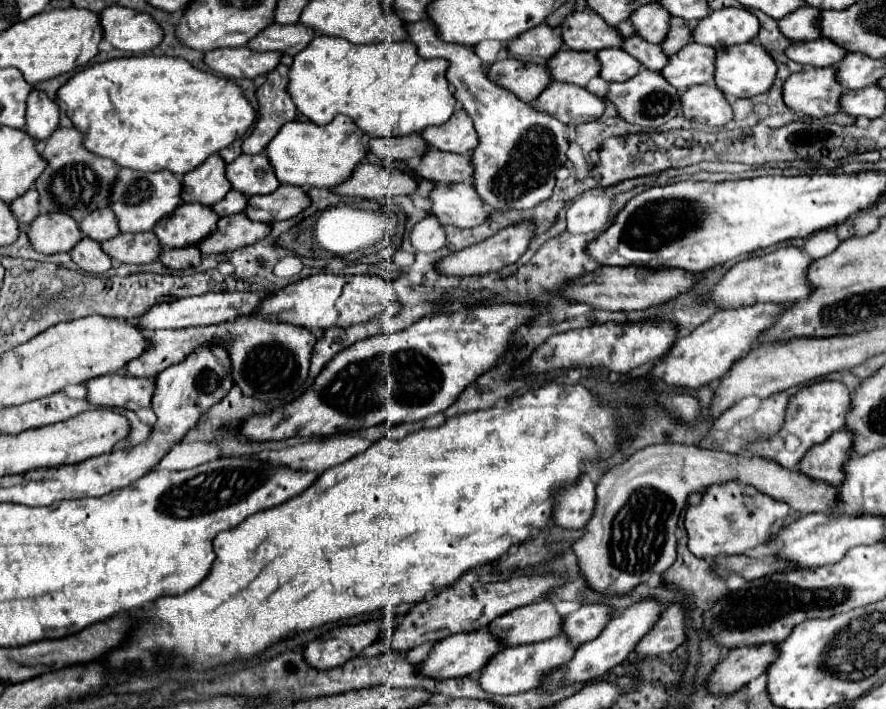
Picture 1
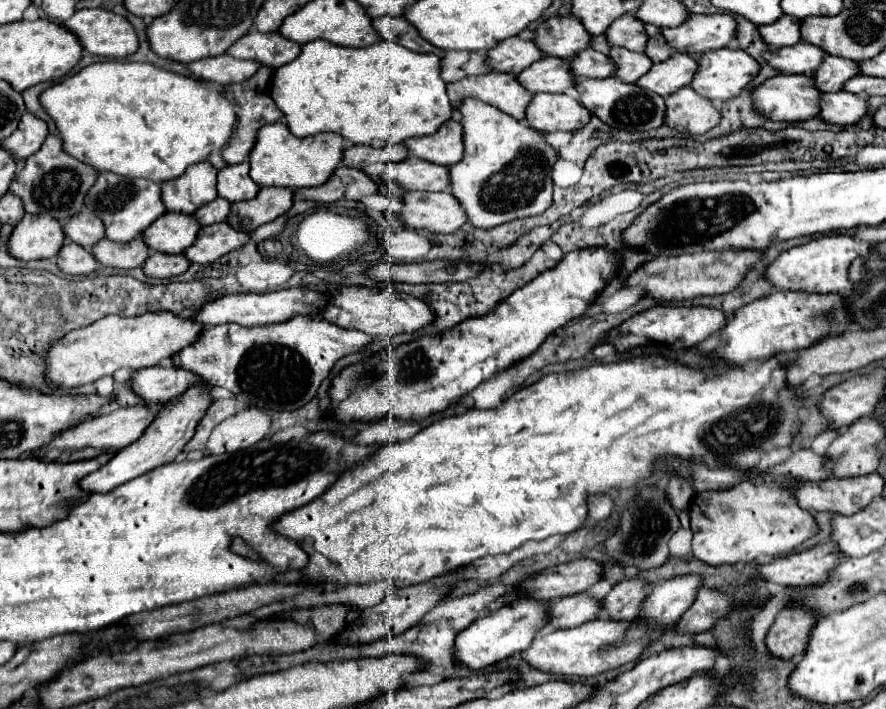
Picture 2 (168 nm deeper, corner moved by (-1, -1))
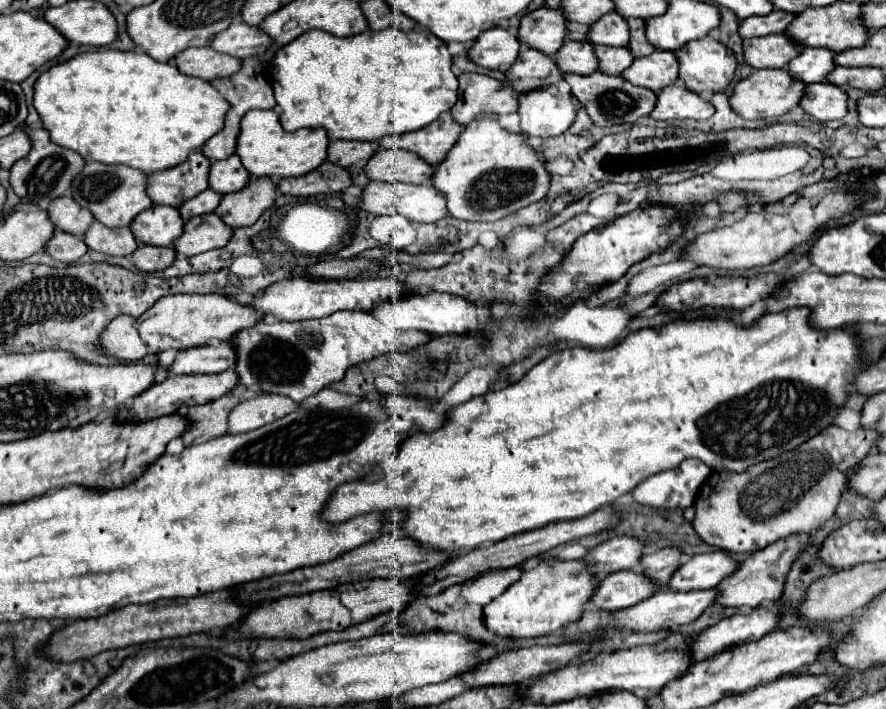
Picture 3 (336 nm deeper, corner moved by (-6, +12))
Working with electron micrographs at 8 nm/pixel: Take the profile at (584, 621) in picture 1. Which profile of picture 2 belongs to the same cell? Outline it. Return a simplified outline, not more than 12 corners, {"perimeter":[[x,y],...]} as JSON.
{"perimeter":[[622,580],[604,598],[604,614],[634,620],[648,596],[644,580]]}

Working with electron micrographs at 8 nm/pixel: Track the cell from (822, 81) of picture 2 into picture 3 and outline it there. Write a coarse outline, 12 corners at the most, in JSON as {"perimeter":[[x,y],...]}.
{"perimeter":[[803,47],[787,71],[803,83],[825,81],[837,67],[827,47]]}

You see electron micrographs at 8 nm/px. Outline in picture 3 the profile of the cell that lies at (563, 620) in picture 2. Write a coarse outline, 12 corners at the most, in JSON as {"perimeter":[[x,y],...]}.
{"perimeter":[[609,573],[589,603],[619,611],[647,599],[657,587],[641,573]]}

